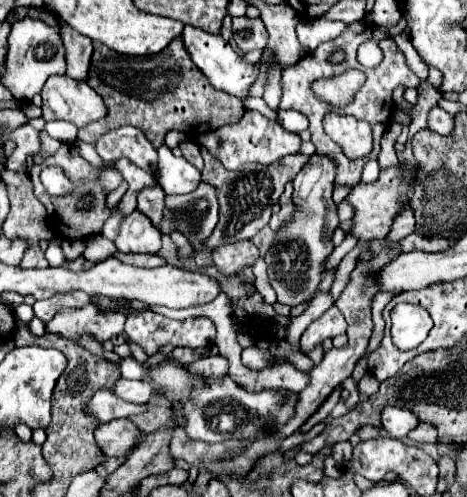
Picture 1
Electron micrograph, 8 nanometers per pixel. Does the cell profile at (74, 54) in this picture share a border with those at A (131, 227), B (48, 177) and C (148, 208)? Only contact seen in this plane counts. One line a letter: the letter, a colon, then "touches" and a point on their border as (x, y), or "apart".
A: apart
B: apart
C: apart

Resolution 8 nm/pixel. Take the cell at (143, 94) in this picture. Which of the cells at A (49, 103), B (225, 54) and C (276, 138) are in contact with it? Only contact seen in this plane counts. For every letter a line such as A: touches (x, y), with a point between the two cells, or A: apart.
A: touches (101, 99)
B: touches (204, 73)
C: touches (231, 123)

